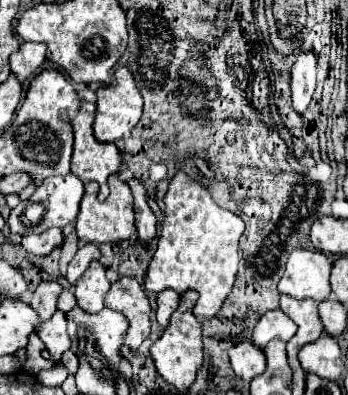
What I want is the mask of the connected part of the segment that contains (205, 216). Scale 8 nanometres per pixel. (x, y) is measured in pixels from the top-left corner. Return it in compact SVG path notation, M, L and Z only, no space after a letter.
M179 171L165 195L165 219L161 223L161 233L157 239L157 251L145 275L145 289L159 293L163 289L173 289L179 295L193 289L199 293L197 305L193 309L199 321L213 319L223 301L233 289L237 277L237 251L239 239L245 231L245 221L233 211L221 209L209 195L209 191L189 179Z

